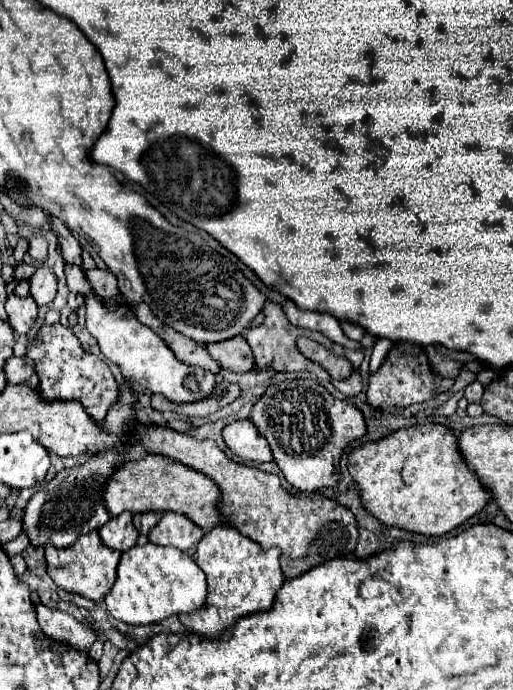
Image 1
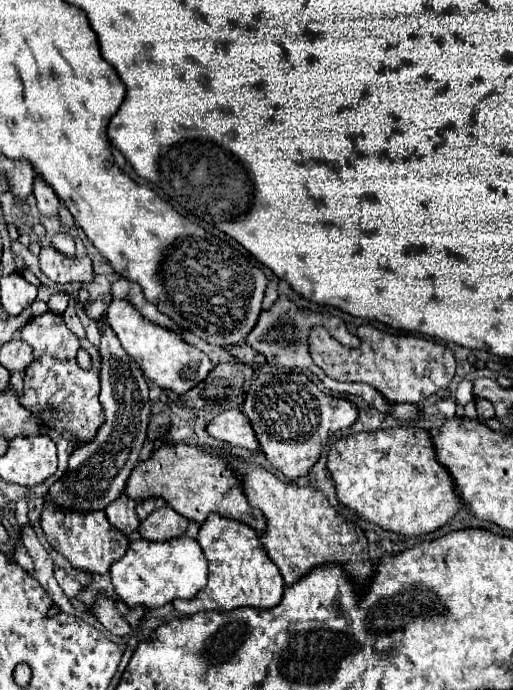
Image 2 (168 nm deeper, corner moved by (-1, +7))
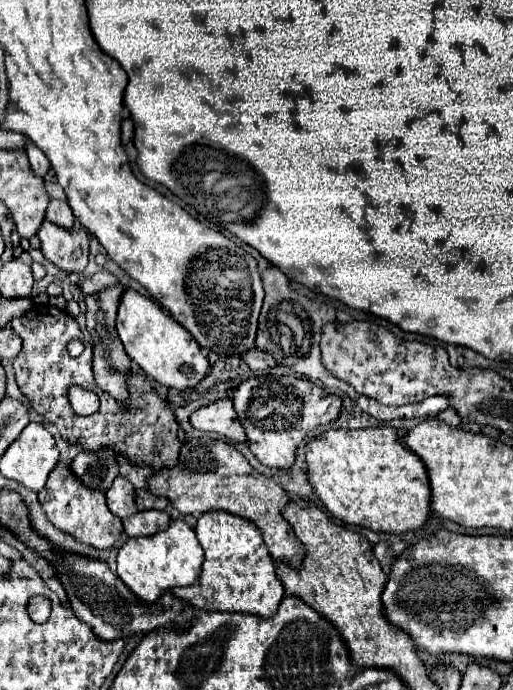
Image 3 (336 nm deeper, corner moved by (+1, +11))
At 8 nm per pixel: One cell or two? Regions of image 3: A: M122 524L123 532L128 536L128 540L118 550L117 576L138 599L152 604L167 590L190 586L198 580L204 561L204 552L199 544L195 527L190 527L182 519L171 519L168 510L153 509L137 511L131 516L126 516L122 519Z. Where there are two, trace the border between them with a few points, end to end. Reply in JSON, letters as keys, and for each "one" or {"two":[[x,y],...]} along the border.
{"A":{"two":[[171,519],[164,529],[153,534],[128,537]]}}

